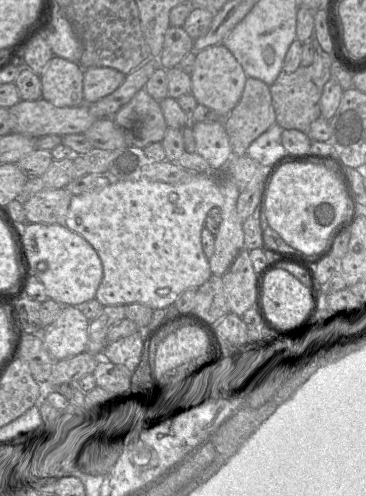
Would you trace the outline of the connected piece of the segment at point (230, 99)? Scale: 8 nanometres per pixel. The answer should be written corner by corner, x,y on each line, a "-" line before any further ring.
222,44
207,47
195,55
190,73
190,94
196,102
214,111
220,118
226,118
241,98
247,76
232,53

